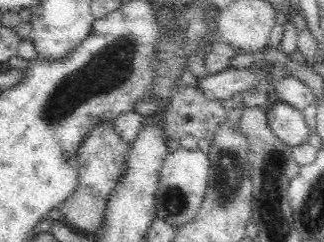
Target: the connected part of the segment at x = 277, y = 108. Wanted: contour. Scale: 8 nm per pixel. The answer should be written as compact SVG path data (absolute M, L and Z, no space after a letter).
M273 98L265 106L266 118L273 133L292 147L308 141L308 127L302 111Z

